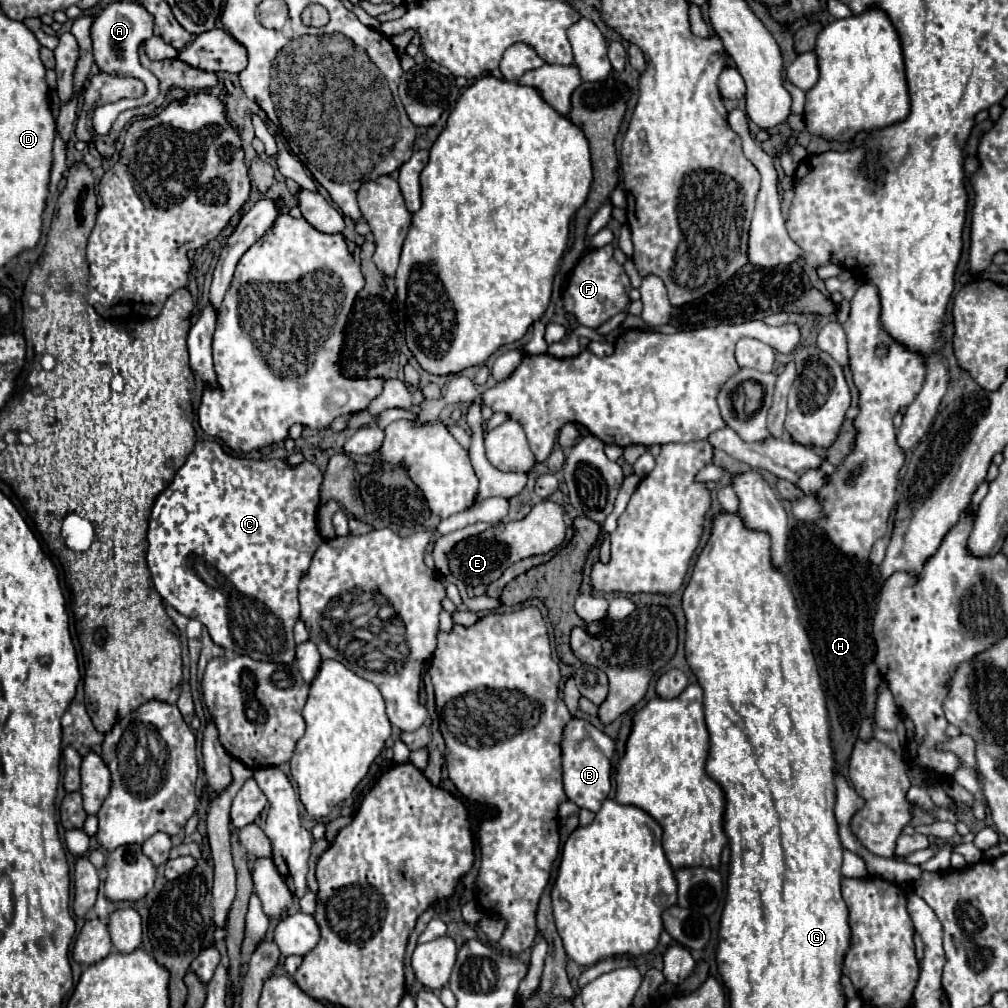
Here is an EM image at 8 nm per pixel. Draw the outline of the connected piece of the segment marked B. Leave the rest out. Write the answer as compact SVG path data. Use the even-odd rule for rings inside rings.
M572 718L564 730L562 742L562 768L564 768L564 792L566 796L578 804L580 808L598 812L602 802L608 798L610 792L610 770L612 770L612 756L614 756L614 742L608 738L600 728L594 724Z

